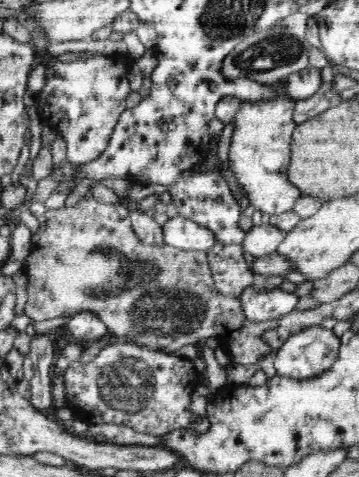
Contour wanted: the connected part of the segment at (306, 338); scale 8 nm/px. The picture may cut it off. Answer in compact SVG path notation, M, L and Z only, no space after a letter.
M310 326L300 330L298 334L292 334L274 356L274 368L276 375L296 380L304 380L321 375L337 361L341 338L332 329L320 326Z

